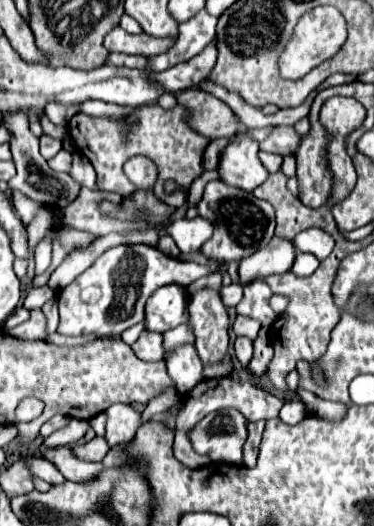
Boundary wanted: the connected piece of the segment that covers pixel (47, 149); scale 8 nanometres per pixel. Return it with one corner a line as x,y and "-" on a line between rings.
50,135
40,137
40,153
44,159
52,159
60,149
62,149
62,141
52,139

